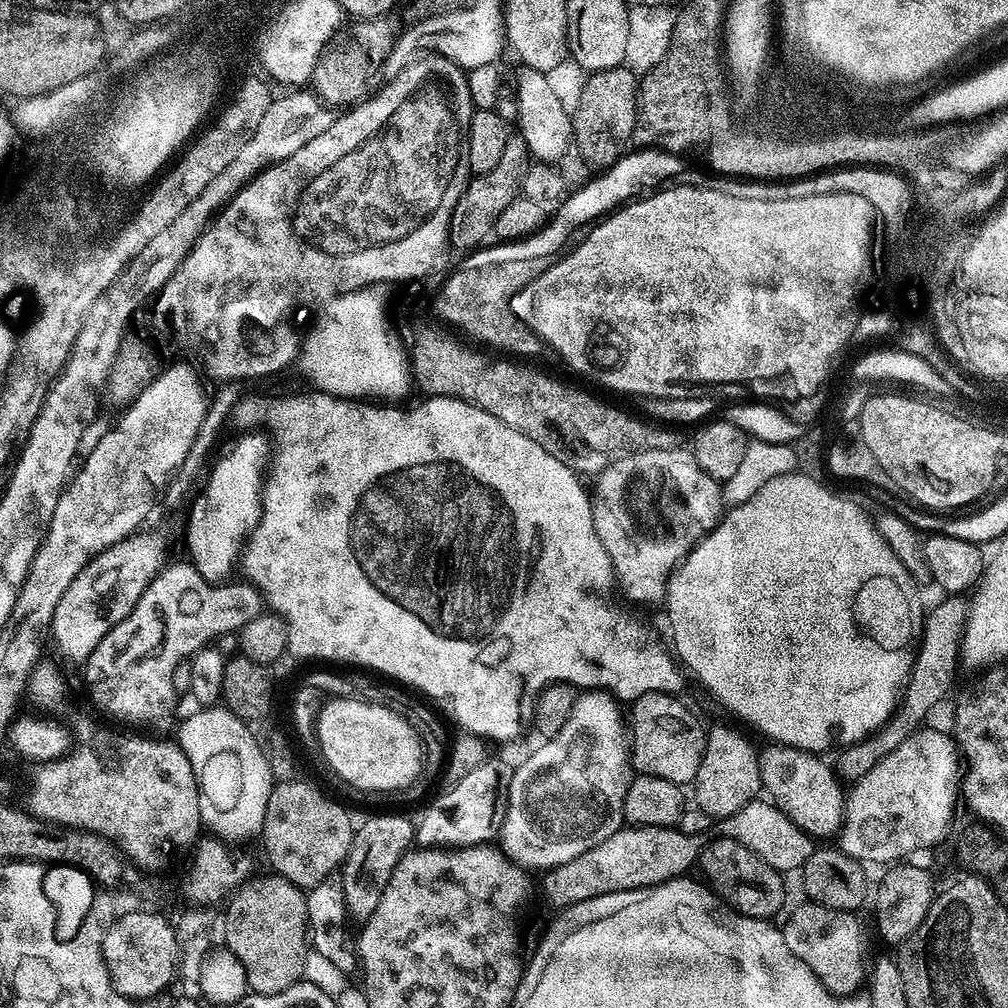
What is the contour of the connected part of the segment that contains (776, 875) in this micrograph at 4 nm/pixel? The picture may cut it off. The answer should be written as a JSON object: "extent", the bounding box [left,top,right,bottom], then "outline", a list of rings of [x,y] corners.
{"extent":[698,839,785,918],"outline":[[[709,839],[700,855],[698,868],[704,871],[703,879],[708,887],[728,907],[735,908],[743,916],[772,918],[775,917],[775,912],[785,911],[782,873],[736,841]]]}

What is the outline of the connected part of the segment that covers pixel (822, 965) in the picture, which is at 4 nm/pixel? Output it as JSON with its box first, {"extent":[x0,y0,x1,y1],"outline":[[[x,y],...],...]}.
{"extent":[782,902,865,995],"outline":[[[803,902],[793,907],[784,918],[782,931],[786,946],[819,976],[821,985],[828,988],[829,993],[851,995],[865,983],[864,936],[860,933],[856,912],[843,912],[830,906]]]}

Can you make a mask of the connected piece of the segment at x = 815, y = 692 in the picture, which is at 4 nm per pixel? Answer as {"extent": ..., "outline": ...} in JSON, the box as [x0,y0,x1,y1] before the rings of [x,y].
{"extent":[666,470,926,754],"outline":[[[797,470],[778,478],[770,478],[770,482],[766,482],[766,486],[762,486],[762,490],[754,494],[754,498],[729,507],[728,513],[725,511],[719,517],[712,531],[697,543],[684,563],[669,578],[666,605],[668,604],[668,624],[672,627],[671,647],[685,669],[688,667],[734,715],[741,716],[762,735],[769,736],[769,741],[824,754],[827,748],[840,750],[847,745],[864,741],[891,719],[901,701],[902,689],[916,657],[926,612],[925,609],[920,609],[920,604],[916,601],[918,588],[911,573],[887,545],[877,528],[877,521],[868,517],[854,501],[847,500],[844,496],[835,496],[814,477],[803,476],[802,472]]]}

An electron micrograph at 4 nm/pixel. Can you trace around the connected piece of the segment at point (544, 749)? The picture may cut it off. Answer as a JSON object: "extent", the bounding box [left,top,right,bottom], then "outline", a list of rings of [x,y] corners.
{"extent":[498,690,634,870],"outline":[[[584,690],[575,697],[573,708],[565,724],[552,737],[543,741],[541,748],[536,748],[524,761],[515,765],[508,791],[508,807],[504,809],[504,822],[500,826],[498,833],[499,847],[507,853],[517,864],[523,864],[529,869],[544,868],[543,870],[553,870],[560,864],[566,864],[571,859],[578,857],[584,851],[596,847],[600,842],[605,842],[615,831],[624,827],[624,803],[626,802],[626,790],[628,783],[632,781],[634,769],[630,763],[630,732],[626,727],[626,716],[620,713],[621,701],[617,700],[611,692],[607,690]]]}

